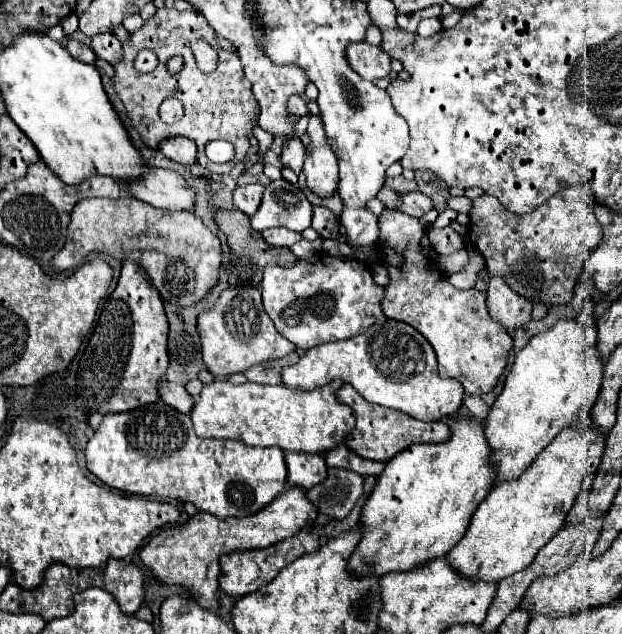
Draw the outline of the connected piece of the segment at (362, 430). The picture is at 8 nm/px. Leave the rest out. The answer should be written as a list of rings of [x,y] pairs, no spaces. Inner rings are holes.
[[[343,385],[337,391],[337,399],[345,405],[349,405],[357,413],[357,425],[351,433],[351,437],[345,439],[345,445],[357,453],[363,459],[371,461],[389,461],[393,459],[399,451],[415,445],[415,443],[443,443],[449,439],[451,429],[447,427],[445,421],[433,421],[433,423],[423,423],[419,419],[413,419],[409,415],[403,415],[401,411],[387,409],[381,405],[371,405],[367,403],[351,385]]]

